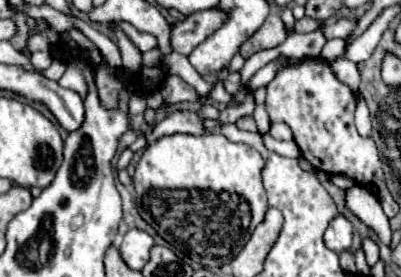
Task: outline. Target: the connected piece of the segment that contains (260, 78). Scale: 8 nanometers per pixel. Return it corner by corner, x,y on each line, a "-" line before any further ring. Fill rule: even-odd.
270,62
270,64
266,64
262,70
258,70
258,72
252,76
252,80
250,80
250,90
256,90
256,88
260,88
260,86
266,86
266,84
274,78
276,70
280,70
280,66
286,66
286,64
274,64
274,62

